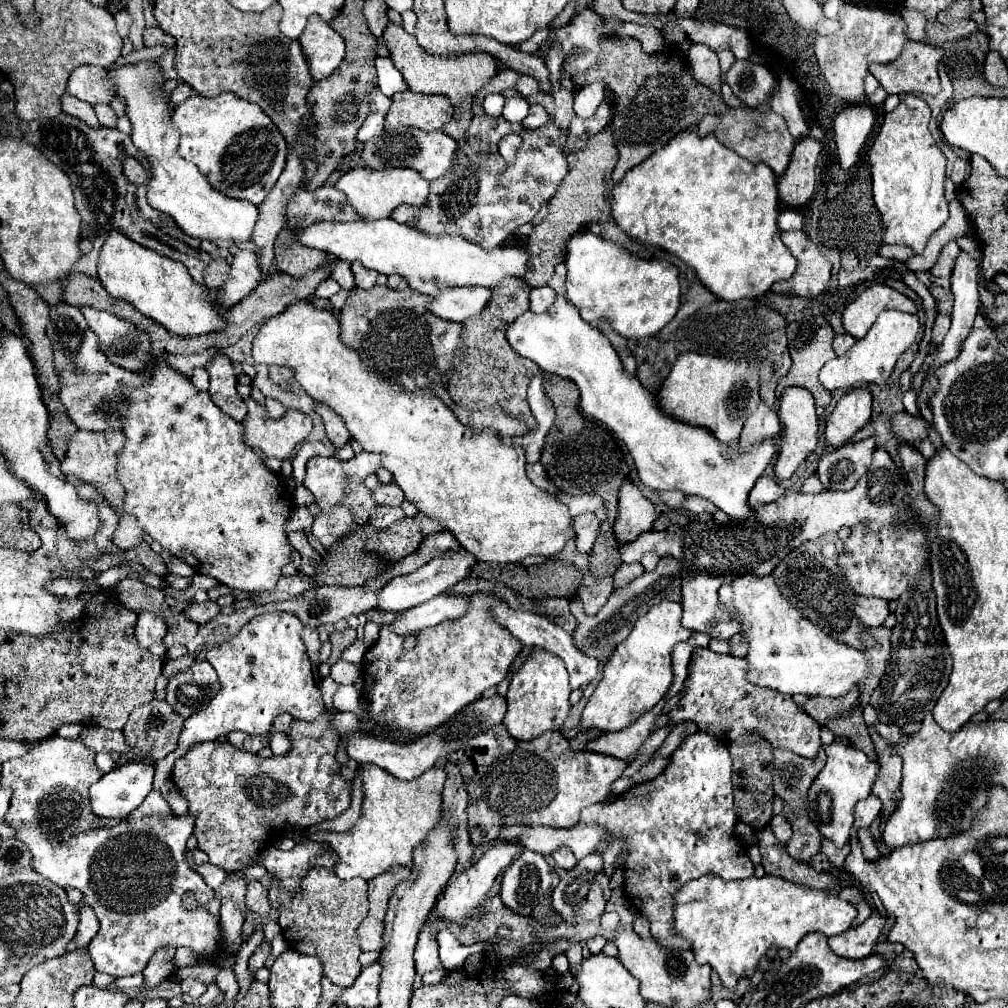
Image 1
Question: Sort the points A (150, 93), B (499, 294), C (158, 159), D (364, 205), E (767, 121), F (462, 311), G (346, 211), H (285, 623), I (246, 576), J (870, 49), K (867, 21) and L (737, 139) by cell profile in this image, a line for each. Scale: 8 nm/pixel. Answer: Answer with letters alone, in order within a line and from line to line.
A C
B
D
E L
F
G
H
I
J K

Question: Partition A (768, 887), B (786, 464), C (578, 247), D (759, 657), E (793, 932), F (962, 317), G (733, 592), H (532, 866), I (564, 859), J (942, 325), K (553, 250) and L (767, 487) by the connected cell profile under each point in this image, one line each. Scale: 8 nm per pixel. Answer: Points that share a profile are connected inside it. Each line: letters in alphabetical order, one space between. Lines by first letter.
A E
B
C
D G
F
H
I
J
K
L

